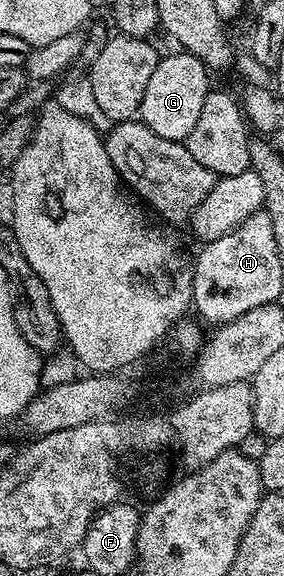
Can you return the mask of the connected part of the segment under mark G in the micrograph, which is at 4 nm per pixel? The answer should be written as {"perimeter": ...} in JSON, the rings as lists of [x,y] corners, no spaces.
{"perimeter":[[[182,49],[176,52],[176,55],[164,54],[157,69],[153,69],[153,77],[139,106],[138,118],[153,129],[157,137],[185,141],[189,133],[193,133],[193,125],[197,125],[197,117],[205,105],[205,97],[213,90],[213,83],[209,69],[197,56]]]}

